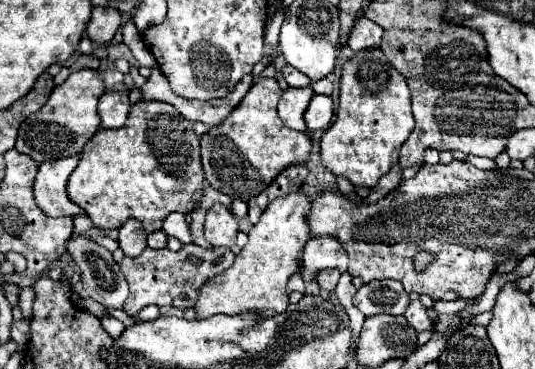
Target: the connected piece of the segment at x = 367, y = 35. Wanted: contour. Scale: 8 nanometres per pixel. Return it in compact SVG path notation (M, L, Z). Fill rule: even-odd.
M365 16L360 17L354 27L352 33L348 37L348 47L352 49L352 53L358 53L362 49L372 49L372 47L380 46L383 35L383 29L376 23Z

